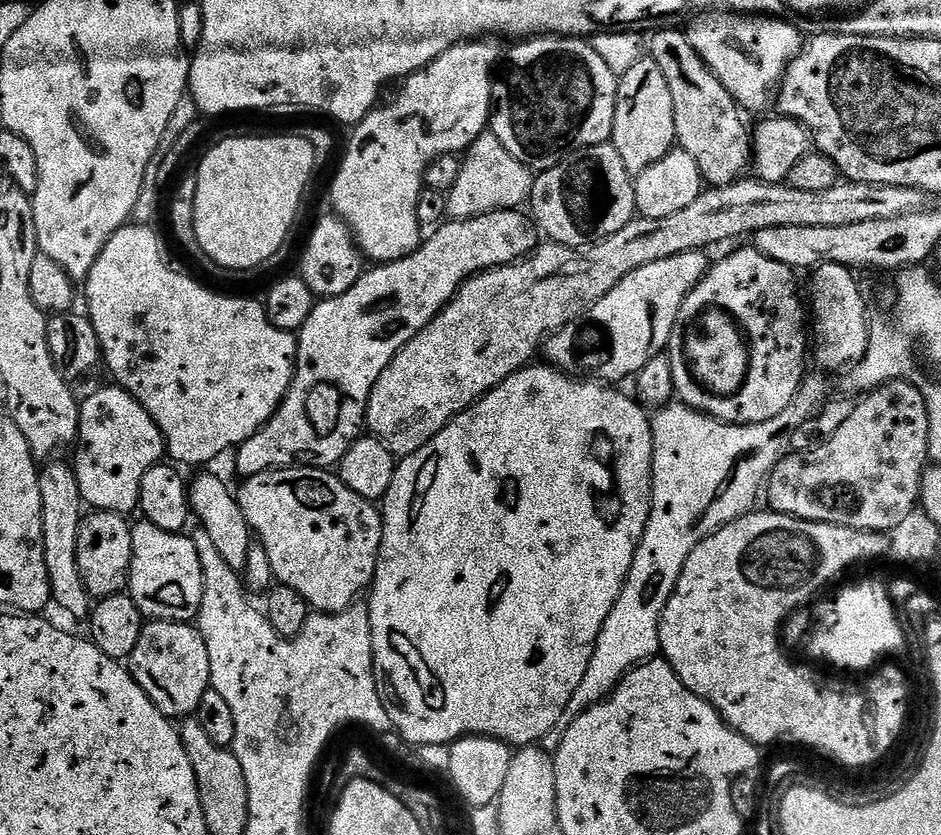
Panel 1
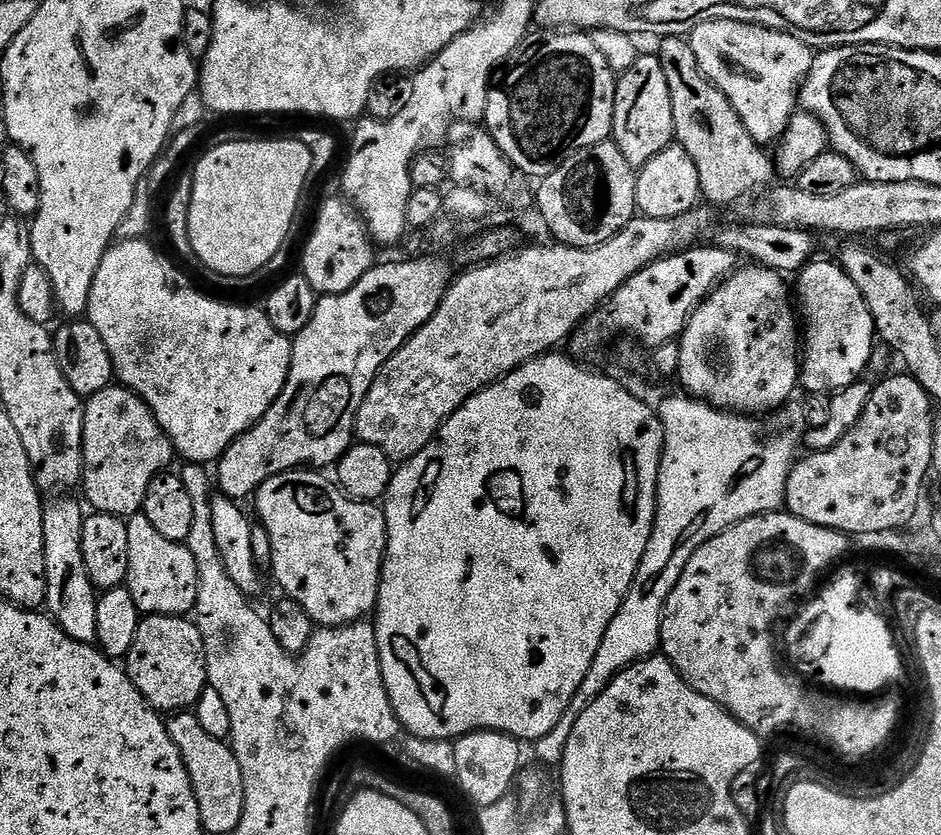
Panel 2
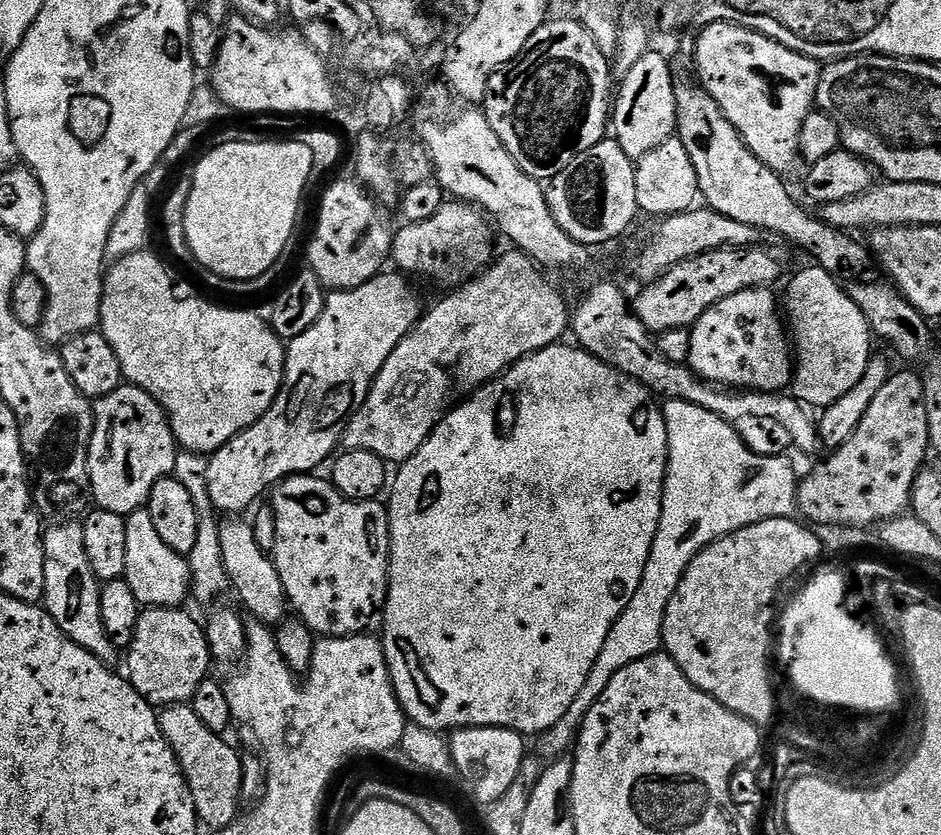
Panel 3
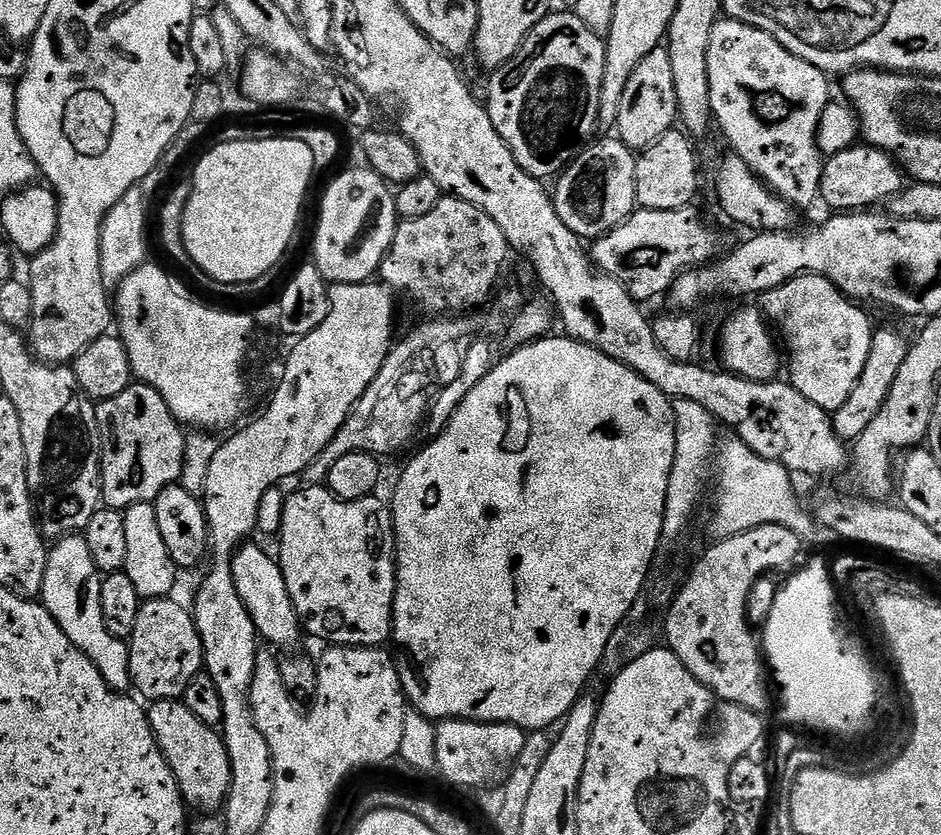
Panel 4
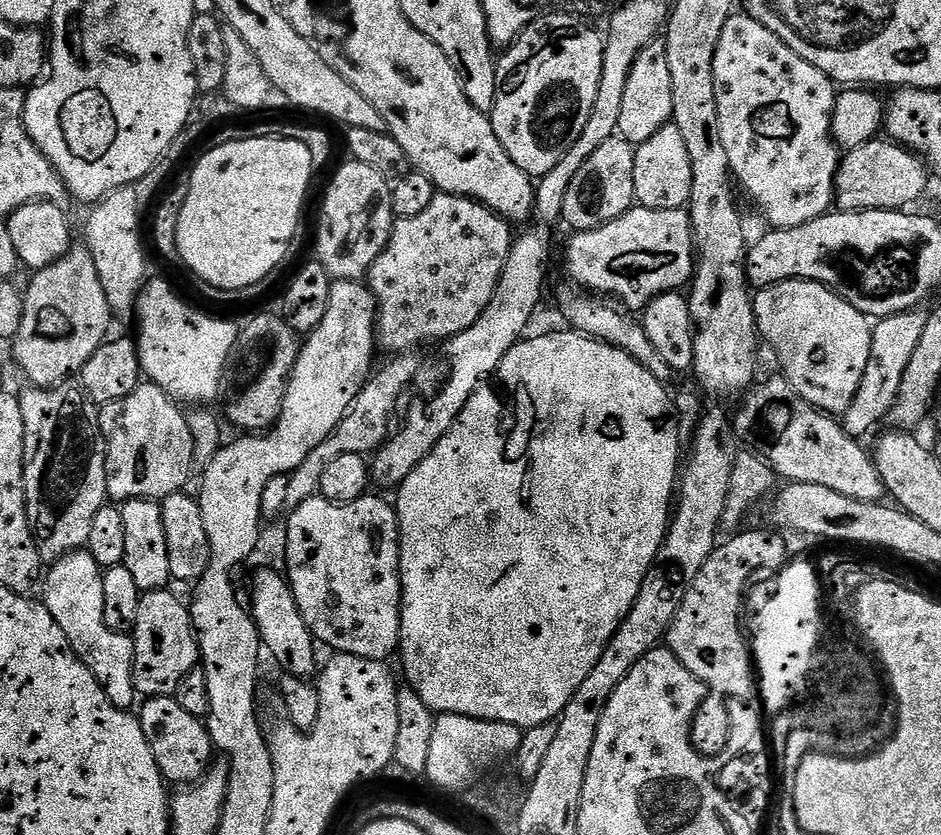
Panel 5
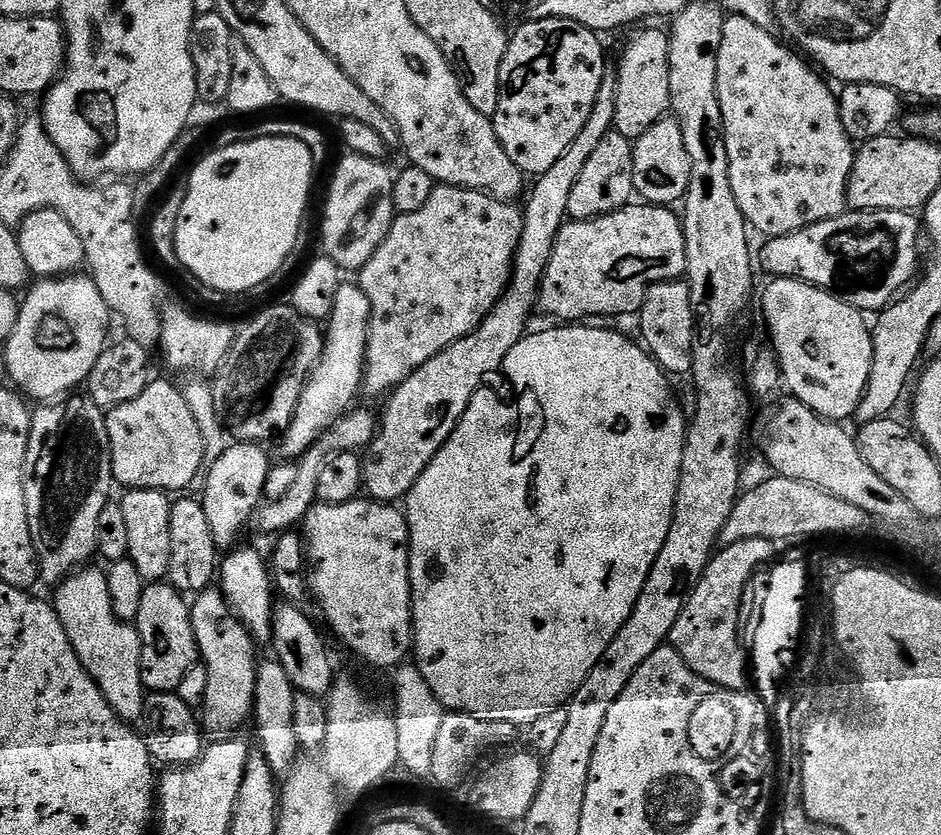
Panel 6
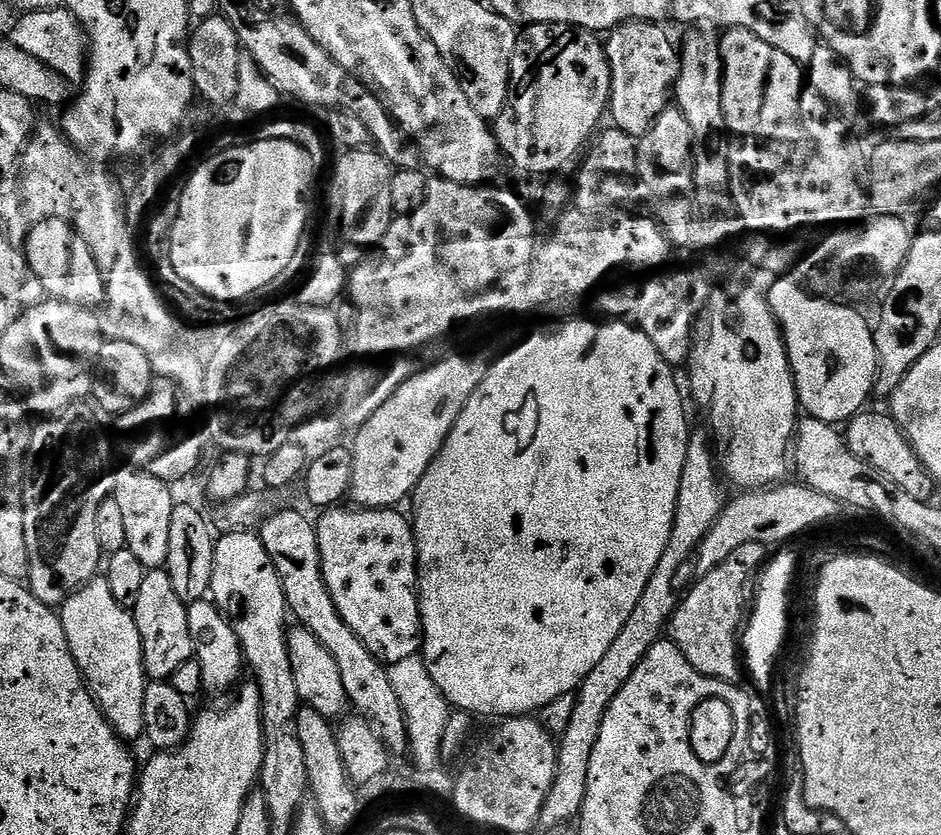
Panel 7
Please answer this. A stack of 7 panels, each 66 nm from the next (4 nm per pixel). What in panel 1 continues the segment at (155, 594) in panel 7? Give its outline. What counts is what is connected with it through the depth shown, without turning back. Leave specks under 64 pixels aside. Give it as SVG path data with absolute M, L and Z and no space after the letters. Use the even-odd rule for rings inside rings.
M153 620L145 623L142 634L138 634L138 646L134 646L134 654L130 654L126 667L131 672L134 682L146 690L146 694L154 702L154 706L169 718L188 718L199 713L202 698L210 691L210 654L206 650L206 642L202 634L191 623L179 624L169 620Z

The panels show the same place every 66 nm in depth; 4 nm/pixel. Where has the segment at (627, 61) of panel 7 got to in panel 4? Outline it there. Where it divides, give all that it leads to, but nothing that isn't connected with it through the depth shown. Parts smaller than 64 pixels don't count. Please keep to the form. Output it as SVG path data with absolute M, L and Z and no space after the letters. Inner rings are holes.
M661 46L646 54L646 58L642 58L638 65L638 70L630 74L630 83L622 94L622 106L618 110L615 131L627 148L643 150L658 142L658 138L662 138L667 132L673 131L677 120L674 70L670 70L667 47Z

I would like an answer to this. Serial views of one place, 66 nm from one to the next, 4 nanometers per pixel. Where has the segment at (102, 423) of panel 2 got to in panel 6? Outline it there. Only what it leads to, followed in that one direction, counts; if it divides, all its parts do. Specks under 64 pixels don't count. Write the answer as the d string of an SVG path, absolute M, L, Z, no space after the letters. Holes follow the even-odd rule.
M156 379L134 402L107 409L104 421L110 438L113 481L124 490L149 488L175 494L190 487L196 475L198 480L204 468L204 439L192 410L193 405L170 381Z

